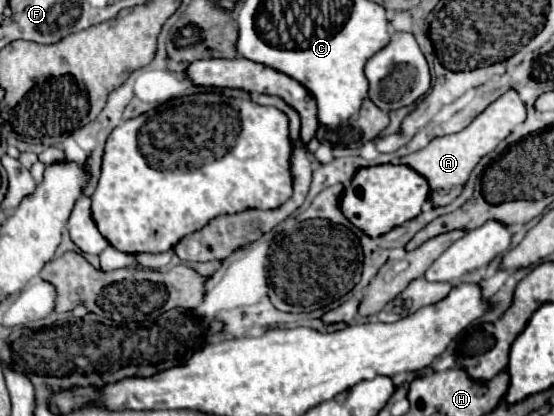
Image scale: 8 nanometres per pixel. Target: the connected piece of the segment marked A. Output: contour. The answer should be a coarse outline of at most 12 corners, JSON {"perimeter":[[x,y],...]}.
{"perimeter":[[508,91],[466,129],[436,137],[402,163],[448,205],[472,169],[526,119]]}

